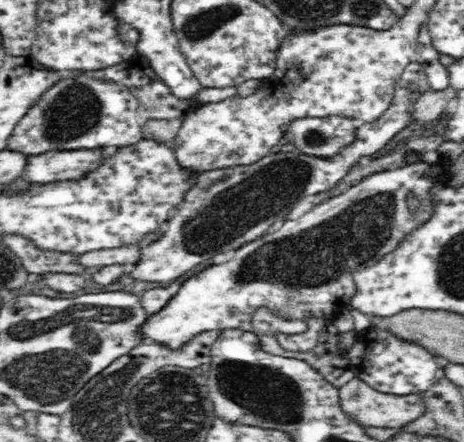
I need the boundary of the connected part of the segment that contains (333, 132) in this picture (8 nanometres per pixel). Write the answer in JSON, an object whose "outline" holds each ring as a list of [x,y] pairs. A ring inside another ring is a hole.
{"outline":[[[333,115],[325,118],[300,118],[294,120],[289,126],[285,137],[289,142],[295,144],[296,151],[309,156],[322,156],[331,158],[340,152],[344,146],[356,140],[356,128],[361,126],[361,119],[343,117],[343,115]]]}

